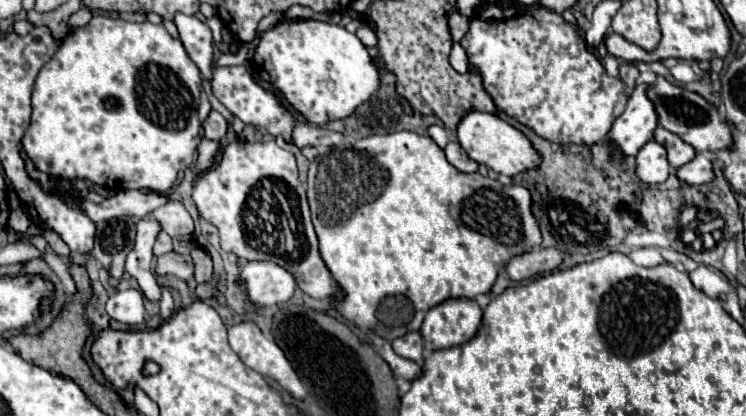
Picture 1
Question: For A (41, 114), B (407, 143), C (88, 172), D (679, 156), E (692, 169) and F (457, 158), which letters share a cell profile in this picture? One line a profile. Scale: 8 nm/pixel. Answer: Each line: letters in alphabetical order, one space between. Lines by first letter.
A C
B
D
E
F

